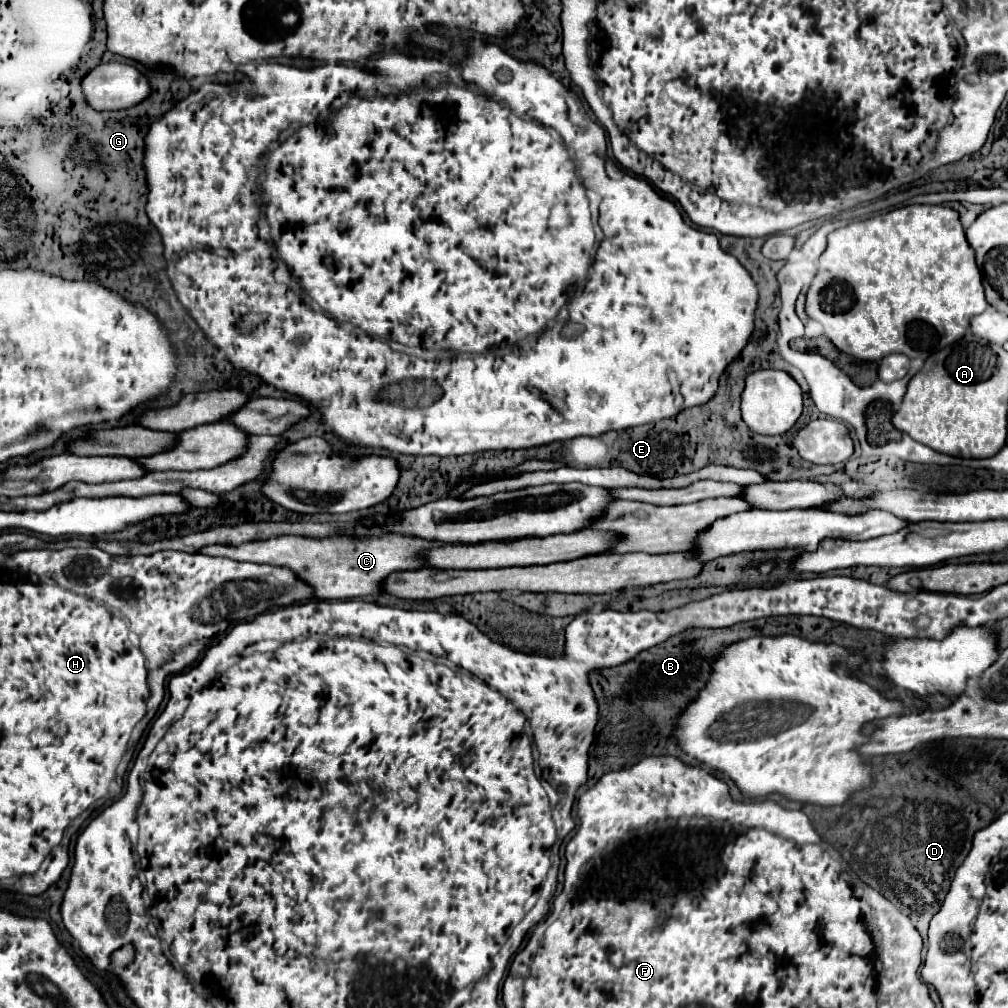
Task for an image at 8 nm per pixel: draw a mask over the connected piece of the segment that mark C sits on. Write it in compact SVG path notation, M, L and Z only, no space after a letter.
M385 534L383 538L307 538L307 536L273 536L239 546L213 544L203 546L199 554L225 556L231 560L263 562L271 566L287 566L295 576L313 590L319 600L351 600L377 594L381 580L395 570L417 570L423 562L417 560L417 552L425 546L441 546L439 542L423 542L421 538L407 538L399 534Z

